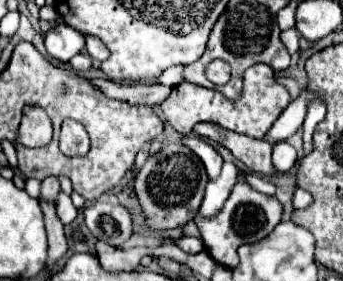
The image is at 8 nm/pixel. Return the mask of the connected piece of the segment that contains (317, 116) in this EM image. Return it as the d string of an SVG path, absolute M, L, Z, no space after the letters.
M320 103L308 105L308 113L306 113L306 119L304 119L304 125L302 125L304 155L308 155L312 151L312 133L314 133L314 127L324 119L324 115L326 115L326 105L320 105Z

